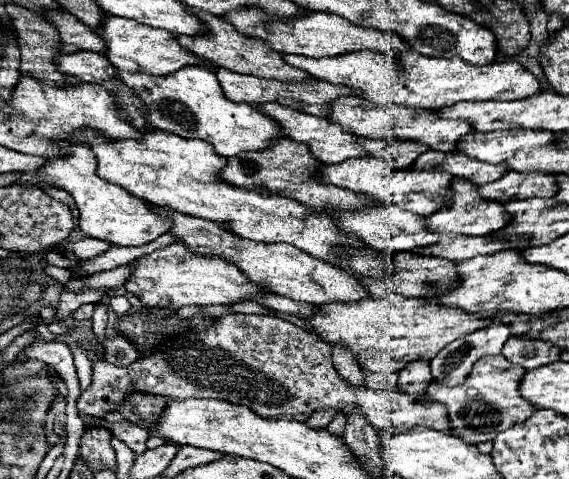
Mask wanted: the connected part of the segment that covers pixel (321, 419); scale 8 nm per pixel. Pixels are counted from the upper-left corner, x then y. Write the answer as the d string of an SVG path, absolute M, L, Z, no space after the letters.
M329 409L329 411L319 411L319 413L313 413L309 419L307 419L307 425L311 427L311 429L325 429L327 425L329 425L329 421L333 419L333 411Z

